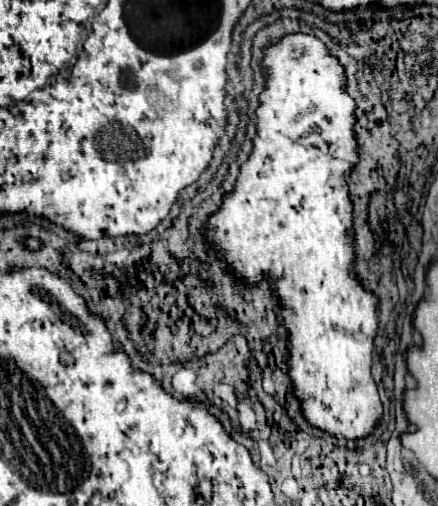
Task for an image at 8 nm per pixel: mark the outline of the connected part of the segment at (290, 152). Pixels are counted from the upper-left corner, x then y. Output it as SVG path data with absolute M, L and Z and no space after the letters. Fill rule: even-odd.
M288 35L284 37L278 45L270 47L264 55L264 67L268 73L268 85L266 91L260 95L260 107L256 111L258 115L258 129L256 129L256 139L254 139L254 149L252 155L248 159L248 163L242 167L240 177L236 181L234 193L224 197L222 209L208 219L206 227L210 231L212 241L216 243L216 247L220 249L220 259L226 261L236 275L244 277L248 283L258 283L262 279L268 279L270 283L274 283L274 291L280 299L282 305L282 323L284 327L288 327L290 331L290 375L292 375L292 385L296 387L296 395L300 395L302 399L302 413L306 415L306 419L314 425L320 427L336 437L344 437L344 439L360 439L366 437L374 425L378 423L380 415L382 415L382 403L378 397L378 389L376 383L370 377L370 355L372 355L372 341L376 335L376 297L370 291L364 291L358 281L354 279L354 275L350 275L350 263L352 263L352 203L348 199L348 185L346 185L346 173L350 171L350 167L356 163L358 155L356 155L356 139L354 139L354 101L352 97L346 93L344 89L344 69L338 65L338 61L334 57L328 55L326 47L322 41L318 41L312 35Z

